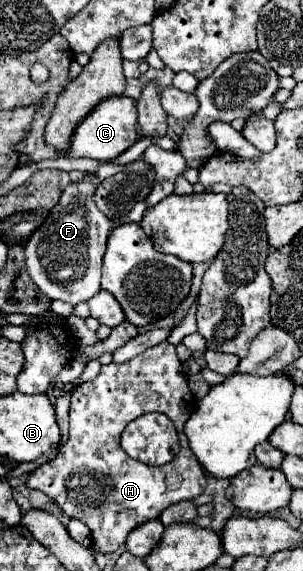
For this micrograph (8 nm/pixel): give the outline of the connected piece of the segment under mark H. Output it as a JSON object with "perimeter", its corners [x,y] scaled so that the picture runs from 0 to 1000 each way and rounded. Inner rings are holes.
{"perimeter":[[[538,599],[512,609],[492,609],[485,616],[459,620],[452,627],[406,634],[406,637],[360,637],[333,644],[333,655],[300,665],[300,669],[274,669],[267,676],[254,676],[234,687],[234,715],[228,715],[228,767],[215,774],[215,781],[201,785],[195,799],[142,816],[129,816],[122,823],[109,823],[96,830],[102,848],[89,841],[89,851],[135,858],[142,865],[155,865],[228,907],[254,907],[274,918],[294,921],[300,928],[300,967],[320,970],[360,970],[393,963],[426,932],[439,925],[452,925],[459,918],[485,914],[485,911],[512,911],[531,904],[538,890],[597,879],[597,876],[637,876],[644,869],[670,865],[677,858],[677,827],[670,820],[657,820],[657,809],[644,806],[644,799],[624,792],[624,778],[617,778],[617,764],[604,760],[604,743],[617,739],[617,732],[637,722],[644,711],[644,694],[630,690],[624,676],[617,676],[617,658],[604,655],[604,634],[584,627],[578,606],[558,599]],[[492,722],[531,722],[551,725],[558,736],[571,739],[571,746],[584,750],[591,760],[591,774],[597,774],[597,788],[591,795],[538,813],[538,816],[492,816],[472,813],[432,799],[419,799],[393,778],[393,767],[413,753],[413,746],[465,729],[465,725],[492,725]],[[551,844],[584,844],[578,855],[564,855]]]}

